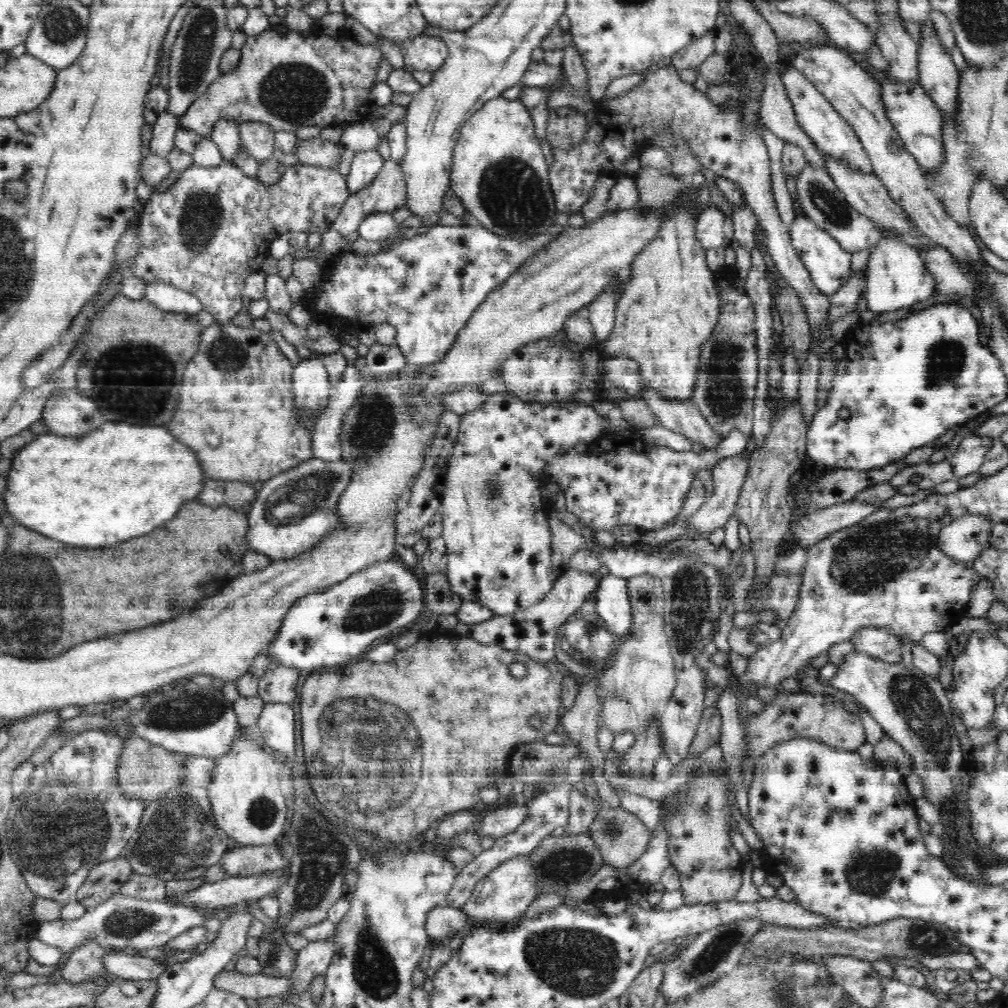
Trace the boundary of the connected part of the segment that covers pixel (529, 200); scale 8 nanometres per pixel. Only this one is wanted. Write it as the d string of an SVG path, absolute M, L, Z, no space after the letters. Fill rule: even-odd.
M500 96L490 99L482 106L482 108L479 108L472 116L470 116L466 121L466 124L461 126L461 131L459 132L458 140L455 141L453 150L450 186L451 192L461 200L468 217L497 236L510 238L532 238L541 236L542 238L548 229L557 225L556 214L559 211L557 210L556 203L554 203L554 195L552 194L550 186L548 164L546 163L544 152L540 147L540 141L538 141L538 137L536 137L536 133L534 133L534 121L532 120L532 115L530 115L530 111L528 111L526 105L524 105L519 98L509 100Z

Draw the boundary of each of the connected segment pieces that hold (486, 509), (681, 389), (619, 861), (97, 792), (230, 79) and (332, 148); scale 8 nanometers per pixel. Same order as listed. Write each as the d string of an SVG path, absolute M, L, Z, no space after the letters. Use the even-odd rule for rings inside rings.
M494 393L489 396L487 404L480 405L479 408L466 412L459 418L459 432L452 448L451 457L446 462L446 474L444 474L445 489L441 496L441 514L443 531L442 538L446 545L447 554L447 586L450 592L460 598L461 602L474 602L487 606L496 615L512 615L516 611L530 608L534 603L540 602L547 593L553 590L554 583L559 578L558 571L552 563L552 540L553 535L550 530L548 512L551 506L542 499L540 488L546 482L552 482L544 473L543 468L548 461L560 451L576 444L588 444L592 442L604 429L608 428L605 418L600 418L594 407L591 405L570 405L568 408L548 408L541 404L530 404L518 400L517 397L506 393Z
M642 168L638 174L636 174L635 190L637 190L637 199L640 199L640 206L644 210L651 210L650 213L646 214L646 217L649 215L659 215L658 221L660 221L660 226L658 226L658 232L642 250L640 250L638 256L635 257L634 261L631 261L630 267L627 269L627 273L630 274L631 280L622 288L622 294L617 300L616 305L616 316L614 322L614 328L611 329L610 336L604 340L605 342L597 346L598 352L603 355L607 360L609 358L617 359L630 359L638 362L640 365L641 375L644 378L644 381L647 383L647 386L653 388L662 398L668 398L671 400L691 400L691 392L694 389L695 377L698 376L698 361L700 349L707 338L710 337L710 334L714 332L715 325L718 324L719 316L719 292L714 281L714 274L710 271L708 264L706 263L706 249L702 249L701 244L699 244L699 238L697 238L697 224L698 224L698 214L692 216L688 210L676 210L676 214L670 210L666 210L664 206L668 206L676 194L680 192L688 192L686 188L686 182L680 180L680 178L674 178L674 176L668 176L664 170L656 170L656 168Z
M605 806L600 809L587 834L591 837L592 843L598 847L598 852L602 855L605 864L614 868L626 868L634 864L634 861L642 856L652 838L643 822L621 806L614 808Z
M98 729L77 734L61 746L48 762L37 761L28 788L14 798L5 822L11 860L21 869L29 889L37 897L63 904L76 900L75 893L90 869L107 860L122 857L130 838L141 826L148 799L130 797L117 788L118 768L121 767L120 759L126 743L121 737Z
M319 25L314 26L314 30L310 34L302 35L296 33L290 29L286 29L285 34L279 34L274 28L267 28L265 31L255 35L247 36L245 44L241 48L241 57L239 60L239 65L230 72L226 74L222 73L212 84L208 87L206 94L203 94L198 100L195 100L190 108L187 108L183 116L179 118L179 130L192 131L194 133L201 134L204 138L208 138L209 134L214 128L214 124L218 120L233 120L236 124L240 122L263 122L264 124L273 128L275 132L298 132L300 128L304 126L319 126L324 128L326 126L342 126L352 123L360 123L364 120L368 120L370 115L370 108L372 108L373 103L370 99L370 90L374 88L374 84L377 82L377 70L380 60L383 56L380 52L378 46L374 47L372 44L361 44L358 43L354 38L352 38L347 33L340 34L337 38L332 38L328 34L322 32Z
M316 138L298 140L293 150L301 165L328 166L338 165L343 148L334 142Z

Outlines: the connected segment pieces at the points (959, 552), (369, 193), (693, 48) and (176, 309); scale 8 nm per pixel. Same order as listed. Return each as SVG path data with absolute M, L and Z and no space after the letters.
M967 514L947 523L936 538L942 552L963 564L969 563L989 546L991 522L985 516Z
M391 158L383 162L382 170L364 188L350 193L346 199L345 207L341 214L330 225L334 231L338 231L341 236L348 236L352 232L358 231L360 224L372 213L390 213L396 209L405 207L406 204L406 181L401 163L393 161Z
M709 30L700 38L696 38L687 44L684 48L678 50L671 56L671 64L674 69L681 71L682 69L697 68L701 63L715 51L714 30Z
M147 284L145 297L148 299L148 302L158 307L159 312L195 315L198 312L202 312L202 306L199 304L198 297L194 295L188 297L184 291L175 288L172 284Z

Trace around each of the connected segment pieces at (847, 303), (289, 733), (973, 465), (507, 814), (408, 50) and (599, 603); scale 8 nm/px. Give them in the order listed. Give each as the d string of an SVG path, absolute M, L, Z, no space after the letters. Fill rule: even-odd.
M860 270L836 294L828 295L830 306L828 307L826 316L829 322L834 323L838 318L842 318L846 314L852 314L856 310L860 294L865 292L866 274L867 270Z
M265 704L257 721L257 734L272 751L290 757L296 748L296 712L292 704Z
M967 434L949 460L955 476L963 477L978 472L985 463L985 456L992 443L993 439L990 436Z
M510 804L506 807L498 807L495 811L481 820L478 826L478 839L485 837L499 837L506 836L510 832L514 832L520 824L524 824L527 817L526 804Z
M424 34L418 35L412 42L400 43L399 48L409 73L413 70L438 70L449 52L444 40Z
M609 573L594 592L595 610L611 634L627 635L631 626L630 595L627 579Z

